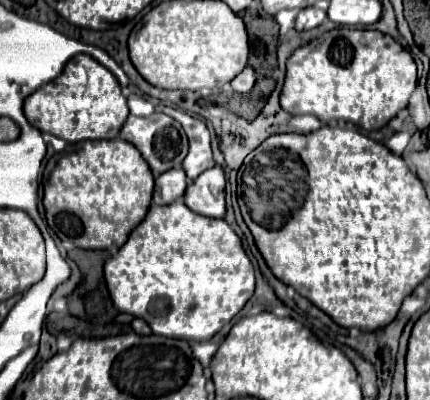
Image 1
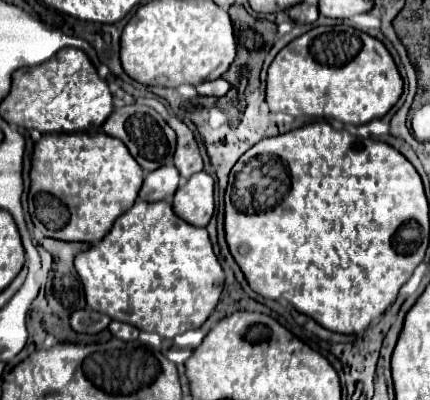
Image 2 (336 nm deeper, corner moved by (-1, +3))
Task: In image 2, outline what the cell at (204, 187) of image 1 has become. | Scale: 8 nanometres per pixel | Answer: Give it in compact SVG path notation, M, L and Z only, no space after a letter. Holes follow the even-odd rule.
M201 171L195 173L173 197L173 209L181 219L187 219L191 225L205 227L213 215L215 199L213 199L215 183L213 179Z

